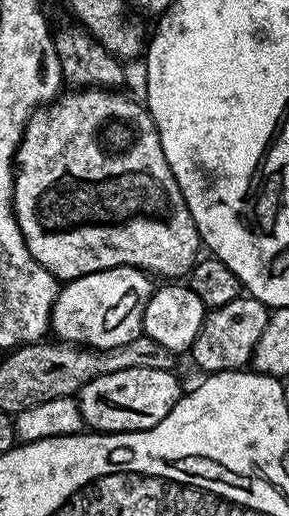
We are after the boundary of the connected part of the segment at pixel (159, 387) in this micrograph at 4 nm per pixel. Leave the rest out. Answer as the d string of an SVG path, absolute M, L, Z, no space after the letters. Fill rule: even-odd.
M124 368L124 372L108 372L108 376L88 380L76 395L83 423L91 431L104 434L147 430L160 424L180 397L176 375L174 370L159 372L156 368Z

